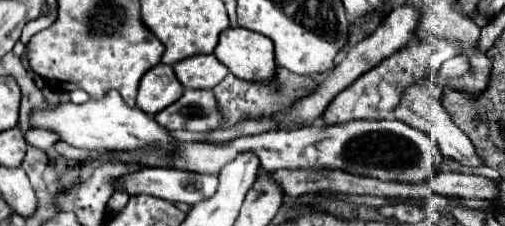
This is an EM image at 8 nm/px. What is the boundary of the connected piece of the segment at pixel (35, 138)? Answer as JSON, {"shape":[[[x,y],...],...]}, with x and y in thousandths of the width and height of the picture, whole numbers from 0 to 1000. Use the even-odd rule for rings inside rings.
{"shape":[[[77,566],[50,584],[50,611],[61,646],[81,655],[81,664],[101,664],[105,637],[117,628],[117,593],[109,593],[105,575],[77,575]]]}

